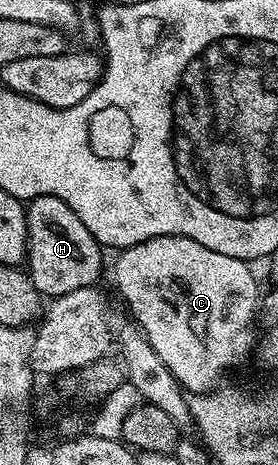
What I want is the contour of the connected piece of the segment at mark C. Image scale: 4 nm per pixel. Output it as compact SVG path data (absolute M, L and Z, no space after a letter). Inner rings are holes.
M165 235L164 237L154 237L148 241L137 243L136 245L130 245L127 249L122 250L118 254L119 257L115 261L115 285L119 288L119 293L123 296L125 304L131 308L131 313L134 324L138 326L144 337L153 347L153 351L157 355L159 364L163 368L168 369L180 386L188 394L193 393L206 393L212 387L218 386L219 381L227 372L230 371L234 365L239 365L243 360L252 356L255 348L255 342L257 340L257 333L254 333L250 329L251 320L256 320L257 310L261 305L261 288L255 282L255 277L251 274L252 266L247 263L241 263L237 259L233 259L229 255L221 255L221 251L209 251L209 247L201 247L201 243L197 243L193 239L185 239L184 237L178 237L177 235ZM239 317L240 329L231 329L231 321L237 320Z

